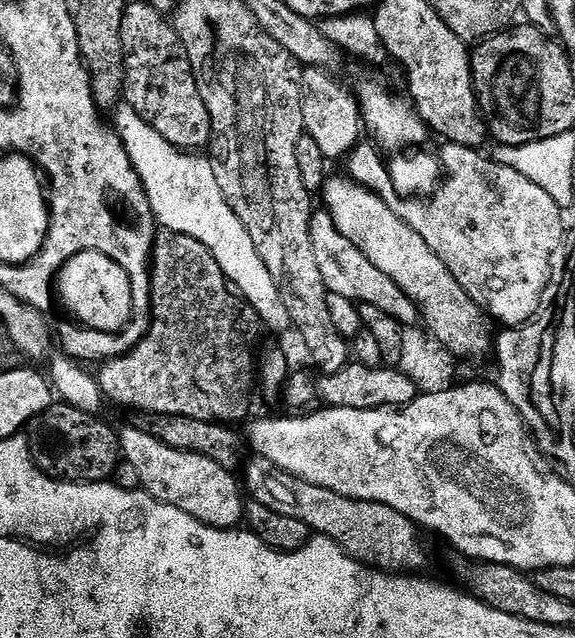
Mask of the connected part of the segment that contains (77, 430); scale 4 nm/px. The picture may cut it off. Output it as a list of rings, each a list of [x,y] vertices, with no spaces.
[[[61,400],[55,401],[36,422],[42,439],[32,446],[35,462],[54,476],[69,476],[83,482],[109,479],[120,463],[120,443],[118,430],[102,420],[88,412],[80,412],[80,408],[67,406]]]

